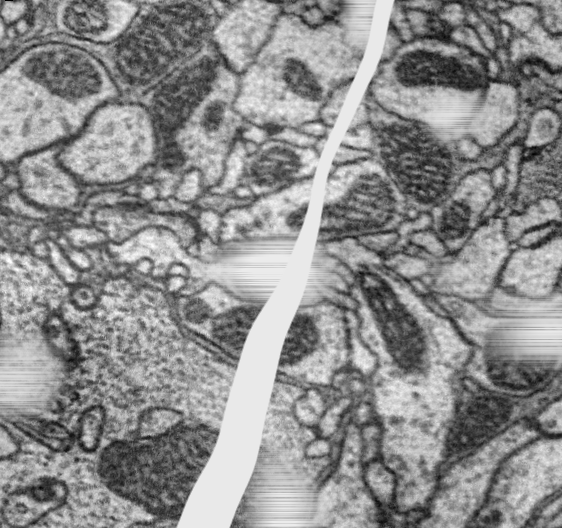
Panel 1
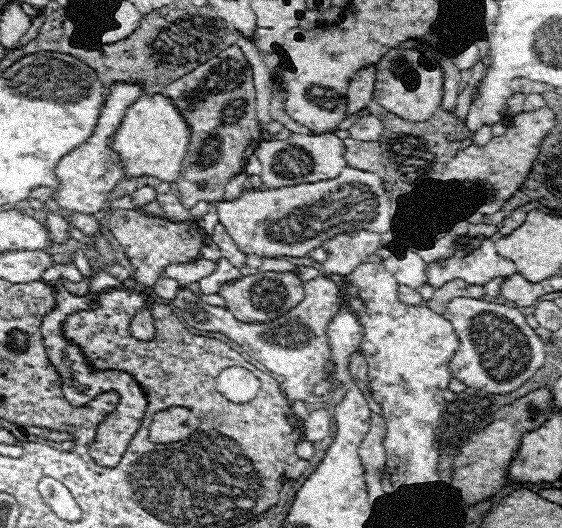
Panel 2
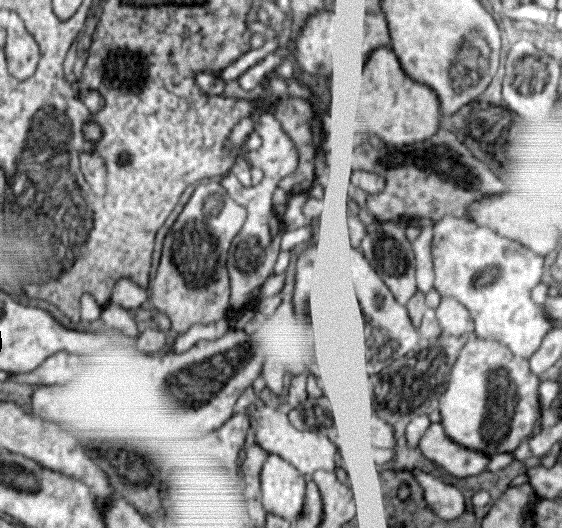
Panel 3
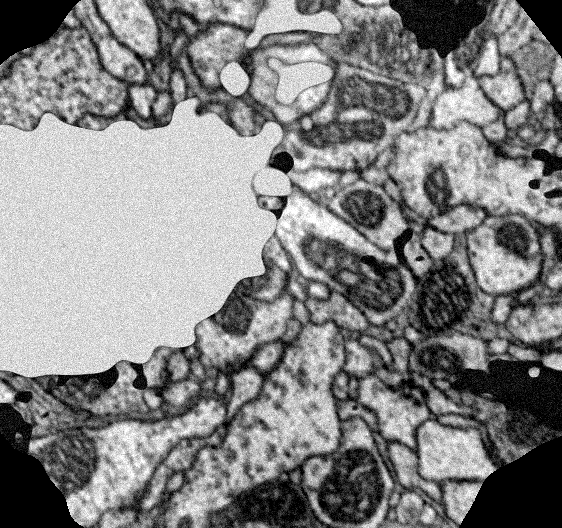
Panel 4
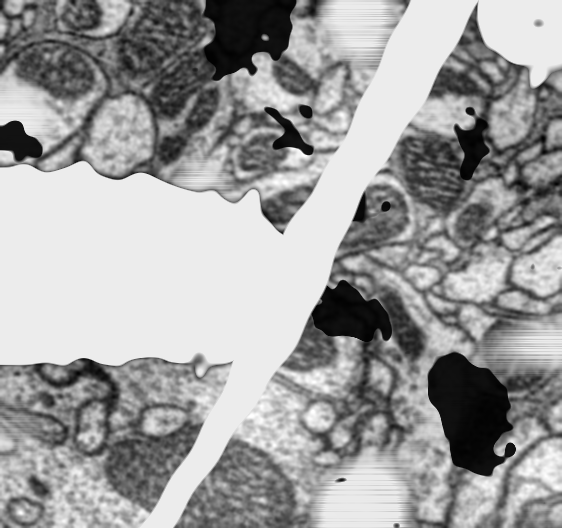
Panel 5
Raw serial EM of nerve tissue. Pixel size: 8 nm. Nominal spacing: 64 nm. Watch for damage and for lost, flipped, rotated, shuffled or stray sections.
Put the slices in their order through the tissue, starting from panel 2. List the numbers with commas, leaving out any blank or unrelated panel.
2, 4, 5, 1, 3

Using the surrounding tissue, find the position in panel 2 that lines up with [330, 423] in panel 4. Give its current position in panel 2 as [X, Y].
[436, 324]

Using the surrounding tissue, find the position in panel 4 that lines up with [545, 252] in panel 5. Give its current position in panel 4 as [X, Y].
[451, 437]

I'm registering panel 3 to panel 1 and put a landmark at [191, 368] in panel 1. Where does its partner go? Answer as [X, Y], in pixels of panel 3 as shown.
[154, 200]

